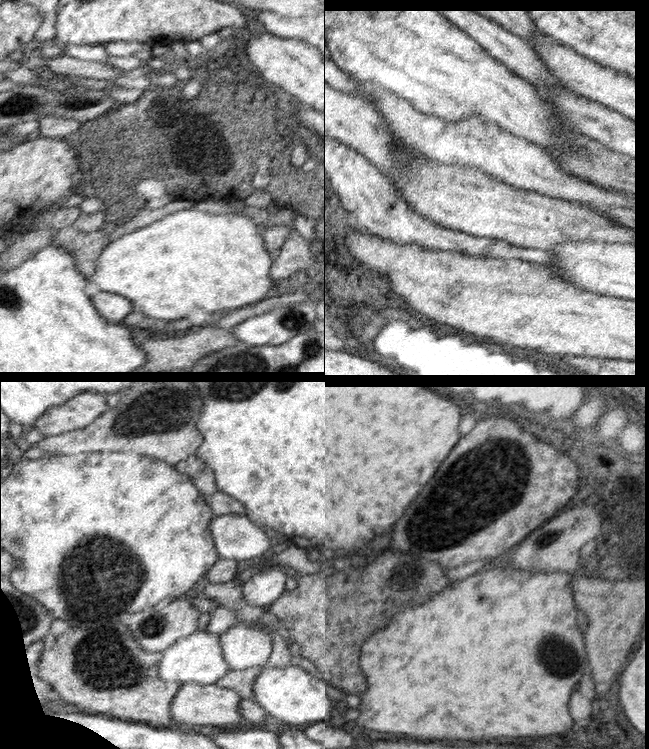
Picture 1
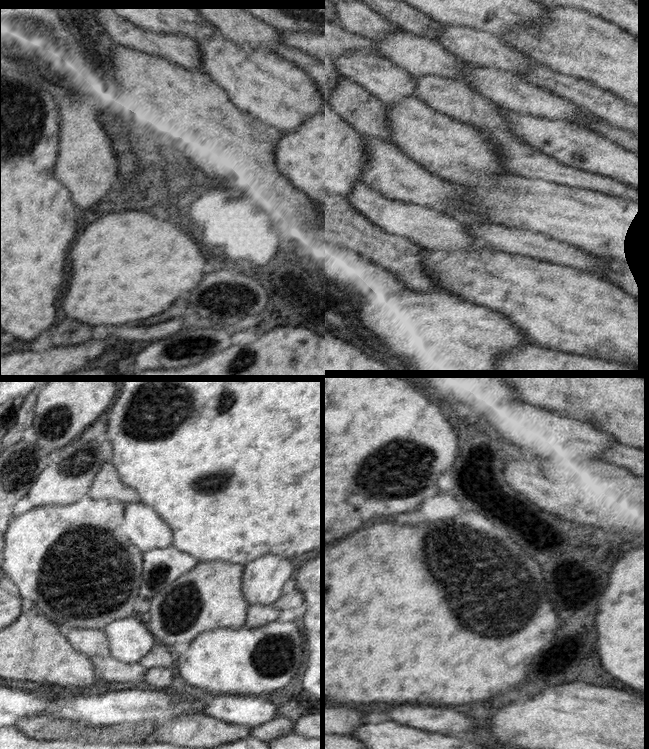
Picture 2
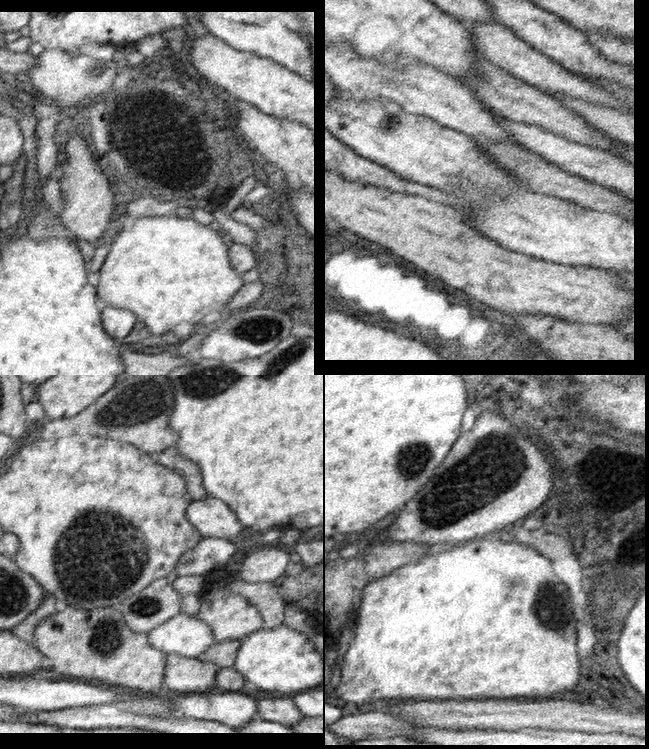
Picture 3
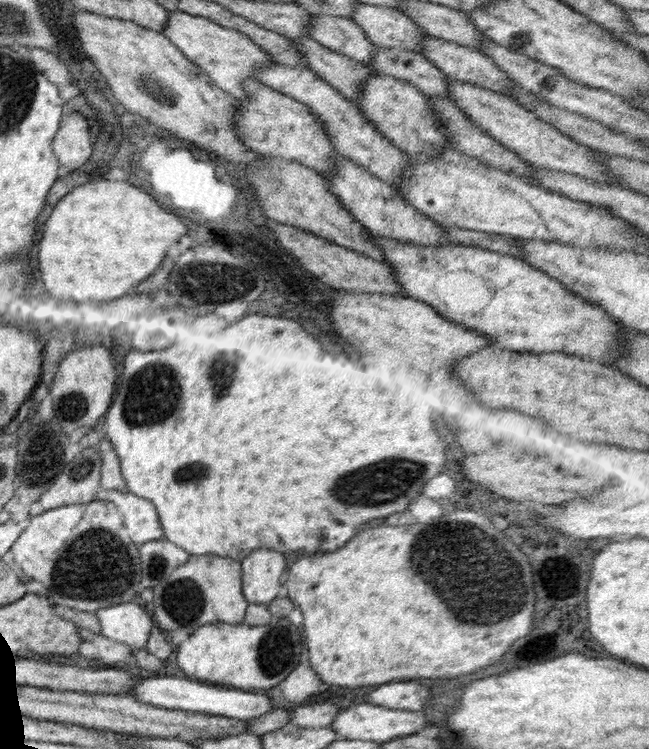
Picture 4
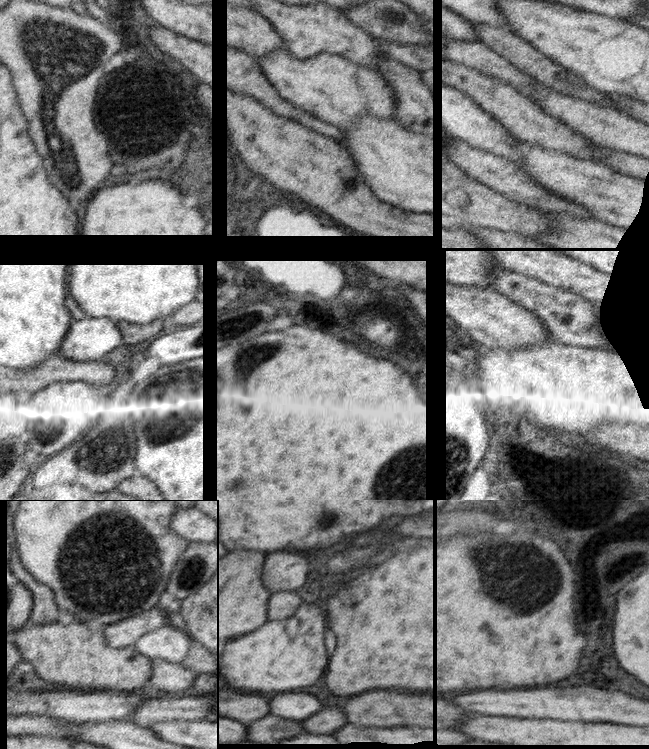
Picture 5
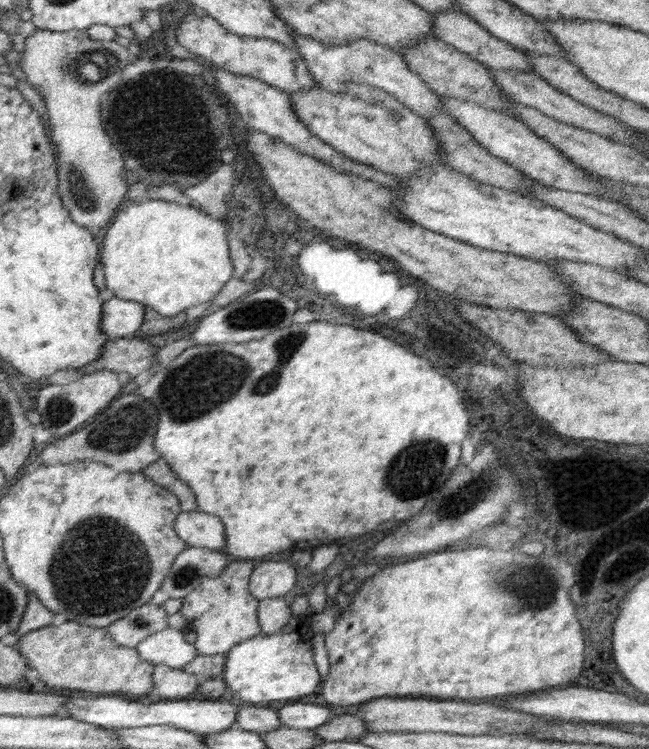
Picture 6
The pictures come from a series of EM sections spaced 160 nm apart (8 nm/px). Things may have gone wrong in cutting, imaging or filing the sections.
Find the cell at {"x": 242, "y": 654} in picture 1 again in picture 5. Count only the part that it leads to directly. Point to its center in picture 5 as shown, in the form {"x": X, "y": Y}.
{"x": 230, "y": 600}

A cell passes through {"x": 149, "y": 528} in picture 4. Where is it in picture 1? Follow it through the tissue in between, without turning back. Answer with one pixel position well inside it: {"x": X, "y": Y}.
{"x": 235, "y": 537}

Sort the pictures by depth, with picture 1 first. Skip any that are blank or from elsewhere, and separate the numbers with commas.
1, 3, 6, 5, 2, 4

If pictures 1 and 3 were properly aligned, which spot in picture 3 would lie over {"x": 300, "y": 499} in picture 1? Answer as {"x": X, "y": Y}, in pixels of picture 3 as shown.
{"x": 297, "y": 481}

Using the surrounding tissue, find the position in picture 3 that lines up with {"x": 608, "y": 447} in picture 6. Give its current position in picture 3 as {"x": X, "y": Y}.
{"x": 603, "y": 443}

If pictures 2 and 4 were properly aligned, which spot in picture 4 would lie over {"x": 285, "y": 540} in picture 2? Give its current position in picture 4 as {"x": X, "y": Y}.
{"x": 281, "y": 538}

